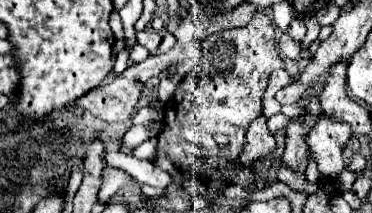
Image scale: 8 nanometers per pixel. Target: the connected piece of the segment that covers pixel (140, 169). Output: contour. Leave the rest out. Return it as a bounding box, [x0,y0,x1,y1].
[108,152,172,188]

